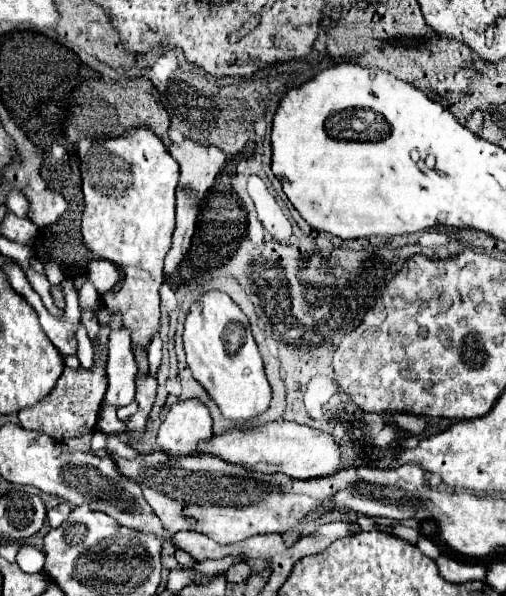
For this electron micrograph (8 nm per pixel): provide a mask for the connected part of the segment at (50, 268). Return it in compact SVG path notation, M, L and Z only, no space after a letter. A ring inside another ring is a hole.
M47 262L45 264L45 276L47 276L47 280L51 285L58 285L63 280L63 272L61 272L57 262Z

